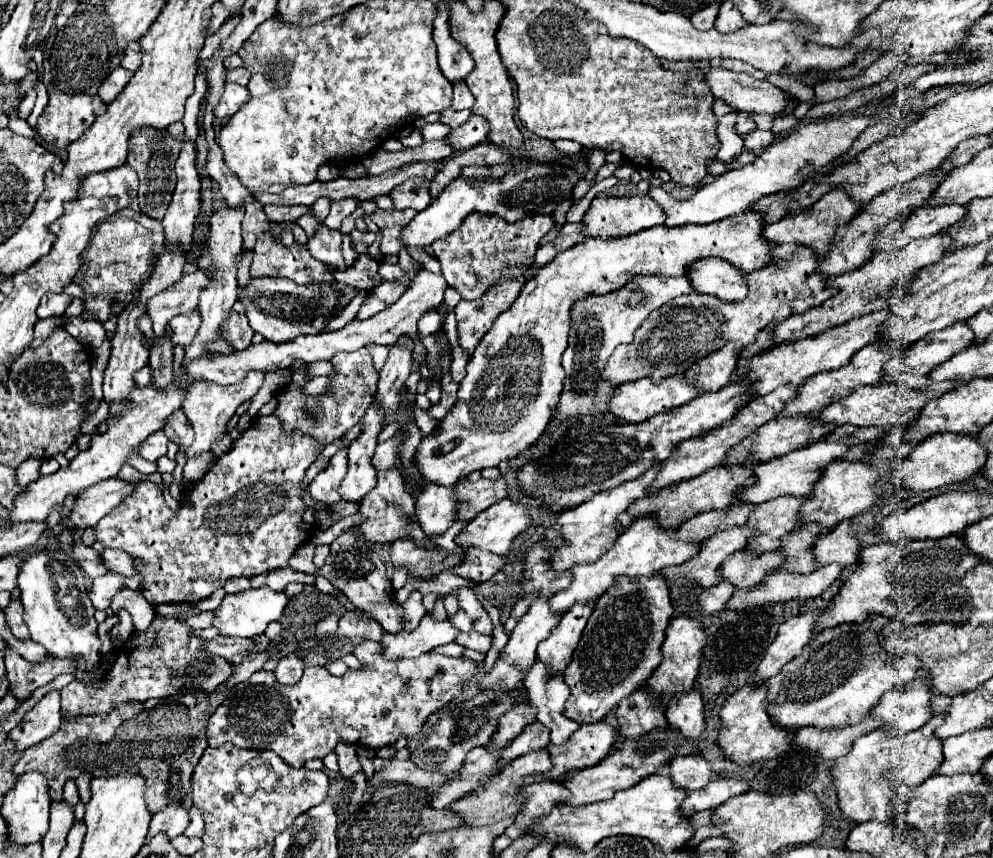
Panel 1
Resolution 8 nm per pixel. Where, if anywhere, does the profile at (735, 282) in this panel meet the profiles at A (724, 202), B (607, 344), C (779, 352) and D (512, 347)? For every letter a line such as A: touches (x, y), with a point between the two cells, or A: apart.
A: apart
B: touches (690, 282)
C: apart
D: touches (720, 258)

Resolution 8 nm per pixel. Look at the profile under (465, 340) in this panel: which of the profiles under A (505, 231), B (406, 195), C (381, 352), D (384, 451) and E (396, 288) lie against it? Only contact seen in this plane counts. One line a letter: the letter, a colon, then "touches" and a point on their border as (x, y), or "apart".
A: touches (493, 284)
B: apart
C: apart
D: apart
E: apart

